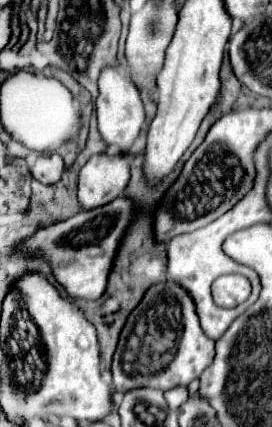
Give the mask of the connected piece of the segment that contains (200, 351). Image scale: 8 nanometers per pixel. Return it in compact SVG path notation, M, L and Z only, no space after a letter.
M166 280L152 286L128 316L114 352L112 384L116 394L130 392L132 388L160 388L166 392L176 386L188 386L210 366L212 358L214 342L202 332L194 302L188 292Z

